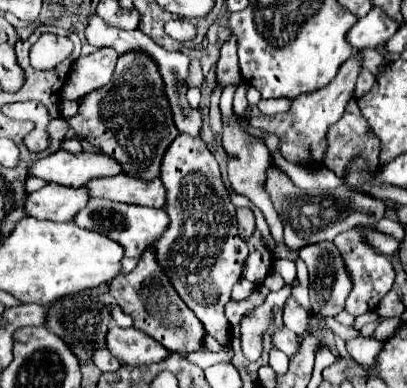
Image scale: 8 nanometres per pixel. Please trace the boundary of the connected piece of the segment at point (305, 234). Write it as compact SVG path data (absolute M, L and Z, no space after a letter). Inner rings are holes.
M270 166L266 190L276 206L280 220L284 222L284 242L292 250L300 250L306 244L316 242L332 242L336 234L350 230L354 226L372 226L374 222L384 218L386 204L378 198L372 198L364 192L356 192L352 188L340 186L336 190L300 190L290 178L276 166Z

